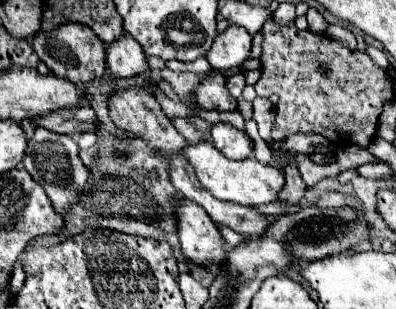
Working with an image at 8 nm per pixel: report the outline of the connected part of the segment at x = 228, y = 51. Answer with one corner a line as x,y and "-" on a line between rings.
229,26
223,34
219,34
211,50
207,52
207,60
215,70
229,70
239,66
249,58
251,52
251,36
241,26

